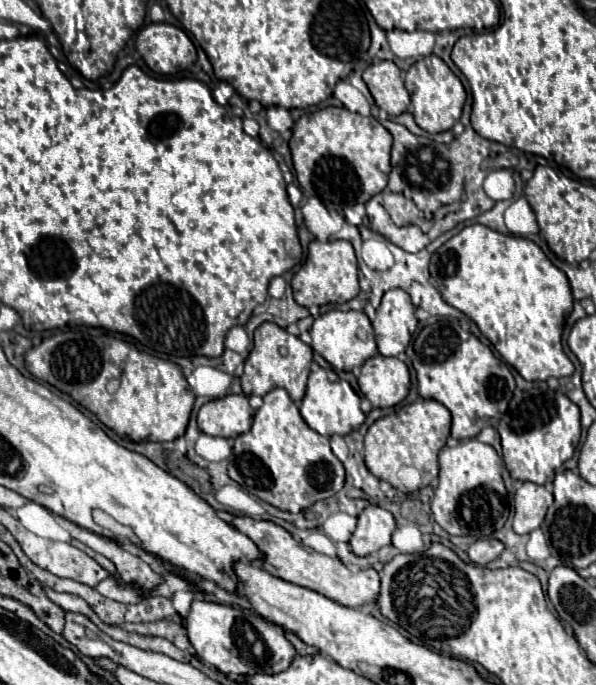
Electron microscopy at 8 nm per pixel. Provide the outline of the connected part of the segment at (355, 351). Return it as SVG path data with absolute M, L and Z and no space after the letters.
M330 310L314 320L314 324L310 328L310 336L312 336L310 346L314 348L314 352L318 352L336 370L350 372L352 368L362 366L370 356L377 353L374 330L364 312Z

